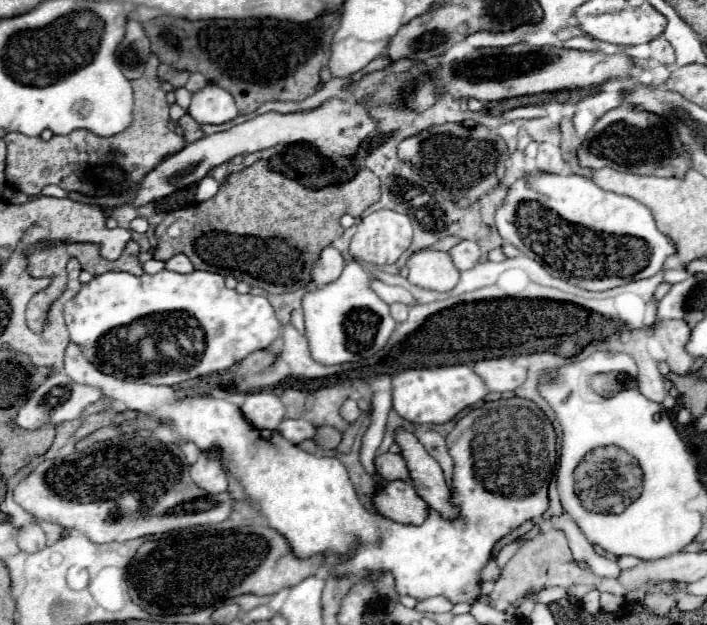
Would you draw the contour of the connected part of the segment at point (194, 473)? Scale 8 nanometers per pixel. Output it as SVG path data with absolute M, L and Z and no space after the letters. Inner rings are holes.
M201 454L199 460L189 468L189 472L197 486L207 490L209 494L221 494L227 488L225 470L221 468L221 462L209 454Z

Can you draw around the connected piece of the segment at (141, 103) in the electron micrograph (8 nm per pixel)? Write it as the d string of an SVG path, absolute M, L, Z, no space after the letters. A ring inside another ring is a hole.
M151 54L143 78L133 80L133 122L127 130L115 136L99 138L87 130L73 130L71 134L53 136L49 142L45 142L41 138L29 138L19 132L9 132L5 136L7 184L27 194L41 194L45 186L57 184L67 192L79 192L87 196L109 196L113 192L139 186L143 176L149 174L161 160L185 146L185 140L167 128L169 104L165 100L165 92L161 90L161 82L155 76L157 66L159 60L155 54Z

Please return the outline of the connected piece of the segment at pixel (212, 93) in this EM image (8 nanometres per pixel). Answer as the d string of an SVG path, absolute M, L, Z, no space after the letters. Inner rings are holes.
M207 84L197 90L187 110L199 124L223 124L237 118L237 106L233 96L217 84Z

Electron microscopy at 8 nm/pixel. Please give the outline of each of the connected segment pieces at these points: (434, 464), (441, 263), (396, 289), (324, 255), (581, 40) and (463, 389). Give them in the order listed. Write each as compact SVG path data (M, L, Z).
M405 428L395 430L395 444L401 448L401 456L409 466L409 478L417 494L421 494L421 498L445 518L455 518L457 508L451 504L451 490L441 474L439 462L429 456L415 434Z
M421 248L409 254L405 260L409 270L409 280L415 286L447 292L459 280L459 270L453 266L453 260L447 252Z
M375 280L375 282L373 282L373 290L377 290L377 294L379 294L387 304L393 304L393 302L403 302L403 304L407 304L407 306L415 306L415 304L417 304L415 298L413 298L413 294L411 294L409 290L405 290L405 288L401 288L401 286L387 286L387 284Z
M327 246L327 248L321 250L319 260L313 264L311 278L313 278L315 284L323 286L327 282L337 280L337 276L341 274L341 270L343 270L343 256L335 248Z
M577 36L577 38L571 38L567 42L563 42L565 48L579 48L579 50L591 50L593 48L593 40L589 40L587 36Z
M465 364L437 366L437 368L413 368L393 374L393 408L409 422L415 424L443 424L455 418L463 408L479 402L489 390L485 382Z

